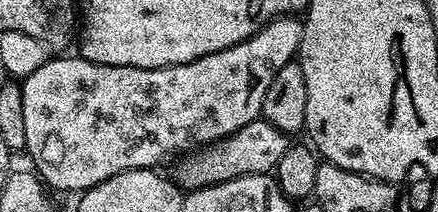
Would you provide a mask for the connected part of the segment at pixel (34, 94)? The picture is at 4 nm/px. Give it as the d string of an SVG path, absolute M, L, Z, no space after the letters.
M296 16L274 17L273 20L265 22L265 26L258 33L252 33L245 41L235 43L218 53L203 55L191 63L168 65L162 69L100 65L99 63L91 63L80 55L74 55L74 57L65 57L69 55L50 56L39 67L35 67L35 71L31 71L31 75L27 75L20 82L21 94L23 95L23 127L27 131L24 152L32 161L32 168L37 176L50 190L66 189L67 192L77 195L107 179L111 179L111 175L119 175L123 171L131 171L132 169L156 170L161 167L157 165L163 164L165 160L168 162L178 155L184 155L192 150L212 145L214 141L230 137L239 131L239 127L247 127L247 123L256 121L261 117L263 95L267 95L267 87L271 87L271 79L275 79L275 71L279 71L279 67L283 67L298 56L301 47L301 26L302 22Z

